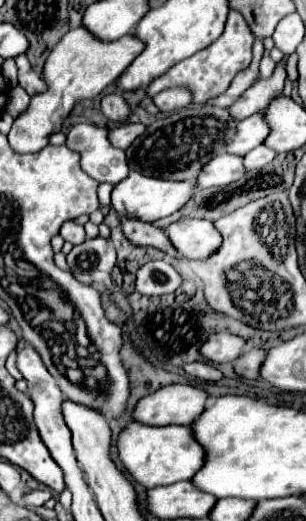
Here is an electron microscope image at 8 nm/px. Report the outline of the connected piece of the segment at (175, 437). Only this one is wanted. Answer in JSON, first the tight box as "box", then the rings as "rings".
{"box":[117,421,205,489],"rings":[[[135,421],[121,431],[117,447],[123,467],[133,475],[135,481],[139,481],[147,489],[193,479],[195,473],[205,465],[205,449],[195,439],[191,427],[151,427]]]}

